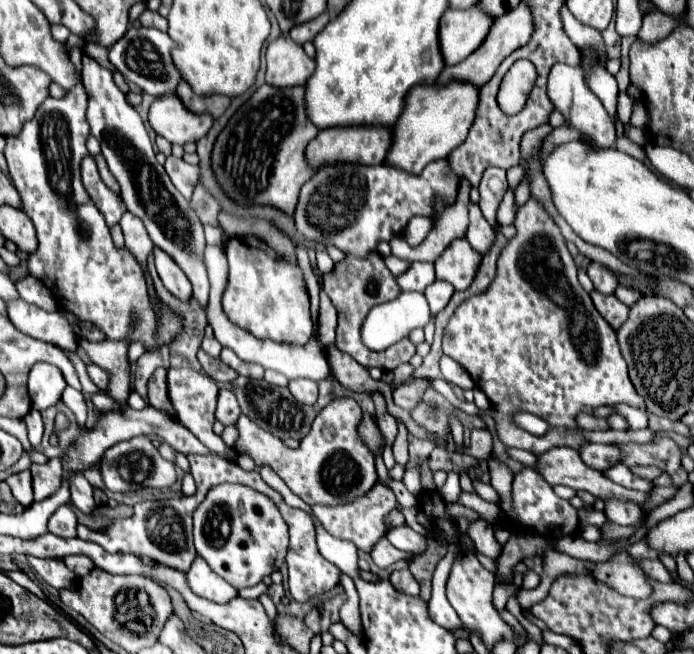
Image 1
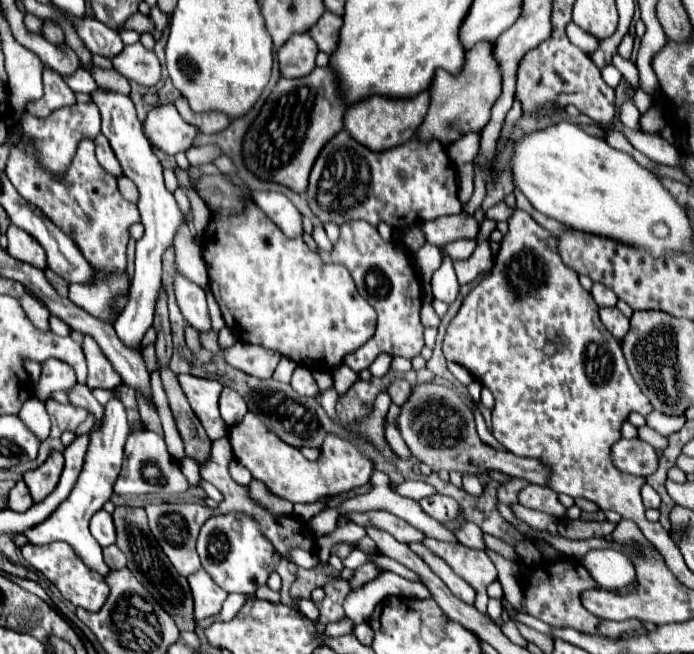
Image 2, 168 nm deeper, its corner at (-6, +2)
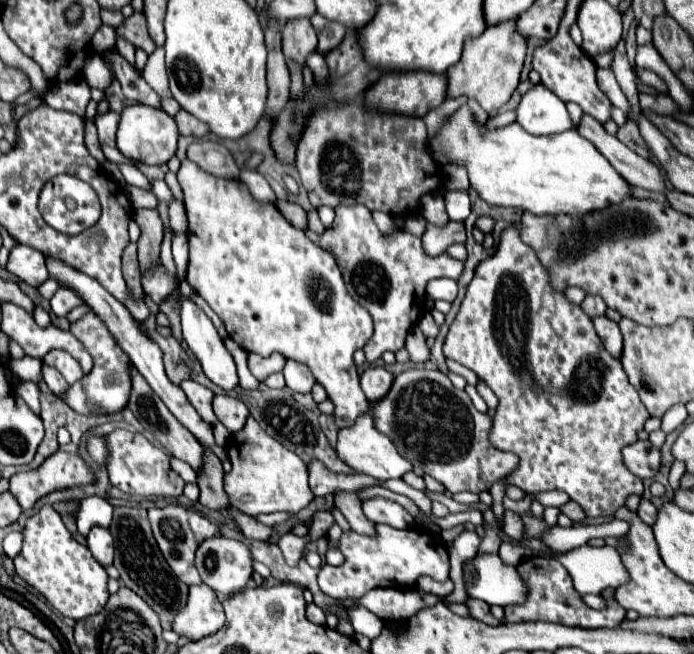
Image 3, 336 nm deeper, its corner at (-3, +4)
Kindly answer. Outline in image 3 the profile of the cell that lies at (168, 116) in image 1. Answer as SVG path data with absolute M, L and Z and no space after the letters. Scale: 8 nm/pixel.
M133 104L123 108L121 122L117 130L117 148L143 164L165 164L171 156L175 156L179 130L175 124L175 118L159 108L147 108L145 104Z

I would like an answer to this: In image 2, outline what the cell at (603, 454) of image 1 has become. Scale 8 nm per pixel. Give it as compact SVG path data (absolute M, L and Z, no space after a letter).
M640 438L618 440L612 446L612 460L620 470L630 472L634 476L642 476L642 478L646 478L658 470L656 450Z

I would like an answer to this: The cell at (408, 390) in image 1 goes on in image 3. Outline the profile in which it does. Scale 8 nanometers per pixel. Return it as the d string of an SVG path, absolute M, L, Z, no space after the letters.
M371 366L361 374L361 388L369 402L379 402L391 390L393 380L395 380L395 376L391 372L387 372L385 368Z

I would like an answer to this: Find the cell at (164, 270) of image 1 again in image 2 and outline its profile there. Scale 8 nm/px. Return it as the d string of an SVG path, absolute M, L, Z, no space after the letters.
M176 274L174 284L176 284L176 300L178 300L178 306L180 306L186 322L200 334L210 332L212 324L210 324L210 316L208 316L204 290L180 274Z

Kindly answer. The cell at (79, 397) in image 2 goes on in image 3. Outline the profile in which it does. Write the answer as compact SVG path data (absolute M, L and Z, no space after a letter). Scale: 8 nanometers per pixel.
M43 364L43 380L45 380L45 384L47 384L47 388L55 394L55 396L61 396L63 398L63 392L67 392L67 382L63 380L63 376L55 370L55 368L51 368L51 366L45 366Z

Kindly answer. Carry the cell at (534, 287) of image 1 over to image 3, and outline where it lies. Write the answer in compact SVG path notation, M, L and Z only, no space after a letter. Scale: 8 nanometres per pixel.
M521 222L507 226L501 234L495 254L477 266L475 278L467 286L461 308L443 344L445 358L457 360L459 364L471 368L479 378L487 380L489 388L499 398L489 432L491 444L521 458L515 476L493 484L489 490L493 497L492 511L499 526L485 523L485 536L479 546L479 555L497 553L502 542L499 533L503 530L505 482L523 488L527 494L563 490L585 510L587 516L607 518L625 506L627 496L643 494L643 482L623 464L621 448L637 440L637 432L643 428L649 412L643 408L635 388L631 388L621 362L603 350L603 344L593 328L593 320L579 304L567 300L565 292L555 292L555 288L551 288L547 268L543 268L541 260L535 256L535 250L523 244L519 234Z

